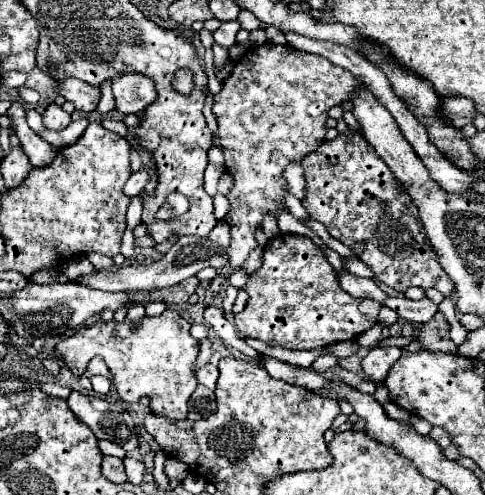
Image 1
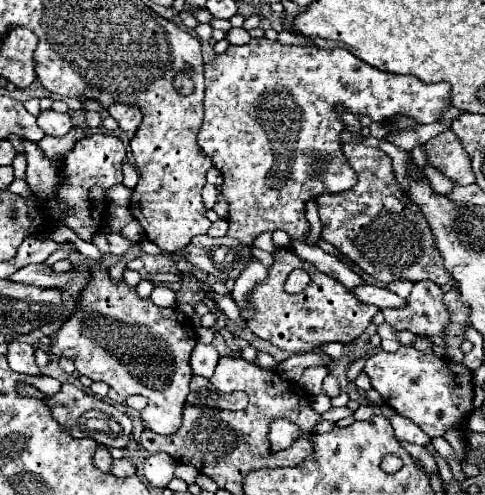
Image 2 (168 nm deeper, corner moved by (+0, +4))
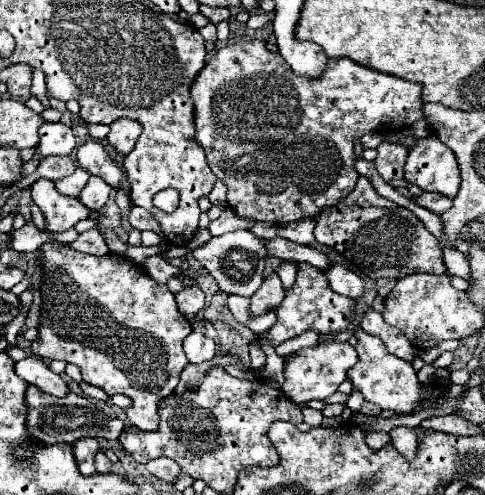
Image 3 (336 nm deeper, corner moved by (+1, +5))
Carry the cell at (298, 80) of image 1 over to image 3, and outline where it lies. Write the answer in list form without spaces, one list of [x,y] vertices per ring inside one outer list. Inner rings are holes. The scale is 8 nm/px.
[[[261,40],[235,42],[235,44],[227,44],[221,50],[217,50],[215,56],[197,74],[197,78],[191,86],[191,98],[195,102],[195,142],[199,146],[203,146],[213,174],[227,184],[227,188],[229,188],[227,202],[239,216],[243,216],[245,220],[251,220],[251,222],[261,220],[261,222],[269,222],[273,226],[283,226],[283,224],[291,224],[291,222],[297,222],[307,216],[317,216],[323,208],[329,208],[329,206],[337,204],[339,200],[343,200],[355,188],[357,178],[359,178],[359,174],[355,172],[355,166],[353,166],[353,160],[355,160],[353,138],[363,136],[369,130],[395,132],[401,128],[409,128],[411,124],[415,124],[417,120],[423,118],[425,102],[421,100],[421,94],[423,94],[421,84],[415,84],[409,80],[399,80],[399,76],[387,76],[387,74],[375,72],[373,68],[361,68],[361,64],[355,64],[353,60],[347,60],[347,58],[327,60],[327,70],[319,78],[295,76],[295,72],[291,72],[291,68],[287,68],[287,62],[277,52],[267,50],[265,42],[261,42]]]

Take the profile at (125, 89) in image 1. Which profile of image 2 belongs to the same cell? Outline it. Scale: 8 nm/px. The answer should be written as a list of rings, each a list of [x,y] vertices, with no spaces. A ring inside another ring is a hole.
[[[112,105],[108,113],[118,121],[118,127],[130,135],[134,135],[142,123],[142,113],[132,105]]]

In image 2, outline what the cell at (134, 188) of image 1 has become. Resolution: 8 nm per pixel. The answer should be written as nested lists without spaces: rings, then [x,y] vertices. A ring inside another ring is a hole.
[[[114,185],[112,189],[108,189],[106,193],[106,201],[108,203],[114,203],[114,205],[128,205],[130,201],[130,189],[124,187],[124,185]]]

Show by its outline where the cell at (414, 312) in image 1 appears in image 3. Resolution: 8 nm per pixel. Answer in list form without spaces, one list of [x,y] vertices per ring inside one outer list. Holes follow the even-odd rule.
[[[333,264],[327,272],[325,272],[331,288],[341,294],[341,296],[347,296],[347,298],[361,298],[365,294],[365,282],[351,270],[347,270],[345,266],[339,266],[339,264]]]

